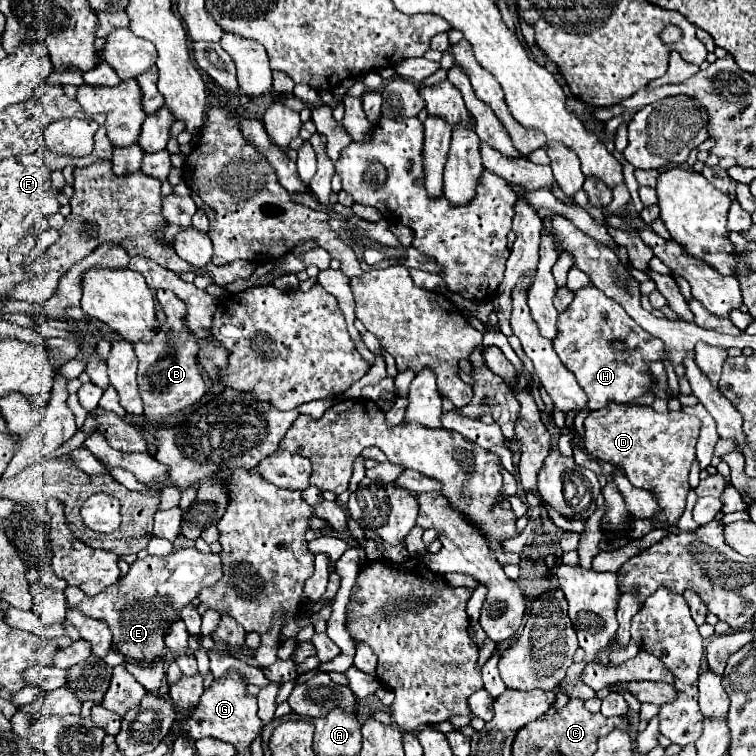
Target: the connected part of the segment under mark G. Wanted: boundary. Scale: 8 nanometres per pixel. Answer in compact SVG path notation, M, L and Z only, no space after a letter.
M228 670L220 680L214 680L212 686L204 690L200 702L196 704L192 714L180 724L180 728L194 740L210 736L232 744L238 754L250 752L252 742L260 736L262 720L258 718L256 696L248 696L244 688L246 688L246 682L242 680L242 676L236 670Z

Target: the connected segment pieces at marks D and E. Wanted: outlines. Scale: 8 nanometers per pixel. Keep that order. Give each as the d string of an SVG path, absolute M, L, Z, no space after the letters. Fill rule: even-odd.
M610 402L608 406L590 412L584 428L586 450L604 462L622 466L632 486L656 492L660 504L656 520L676 524L686 506L686 494L690 488L688 470L696 458L694 446L700 432L700 420L682 410L658 414L652 406ZM672 450L676 450L676 454Z
M196 548L174 550L166 556L146 556L130 564L126 576L102 594L88 596L78 588L68 586L64 590L66 602L72 608L78 608L84 616L96 618L108 624L112 632L112 648L140 666L154 666L166 656L164 636L168 628L180 620L180 612L190 604L202 588L208 588L222 576L220 558L216 554L202 554Z

